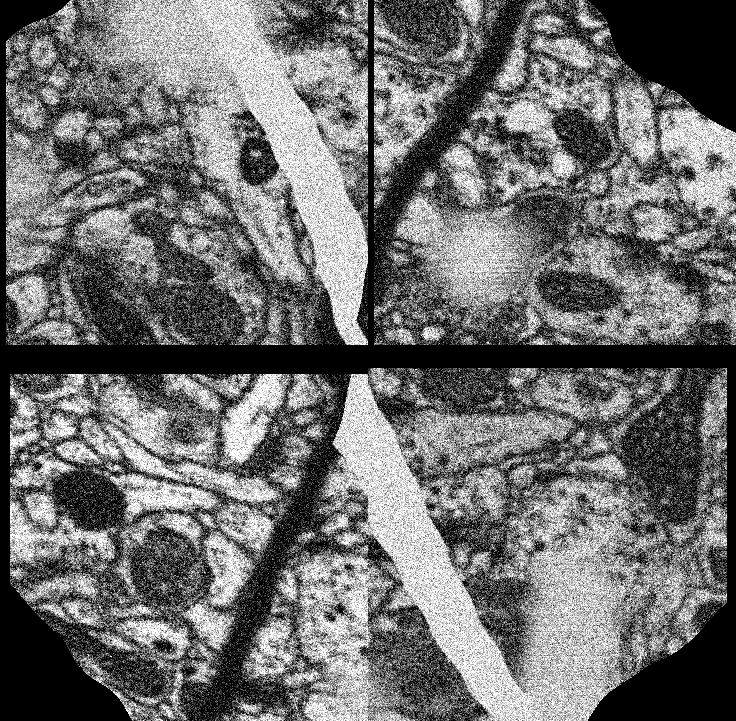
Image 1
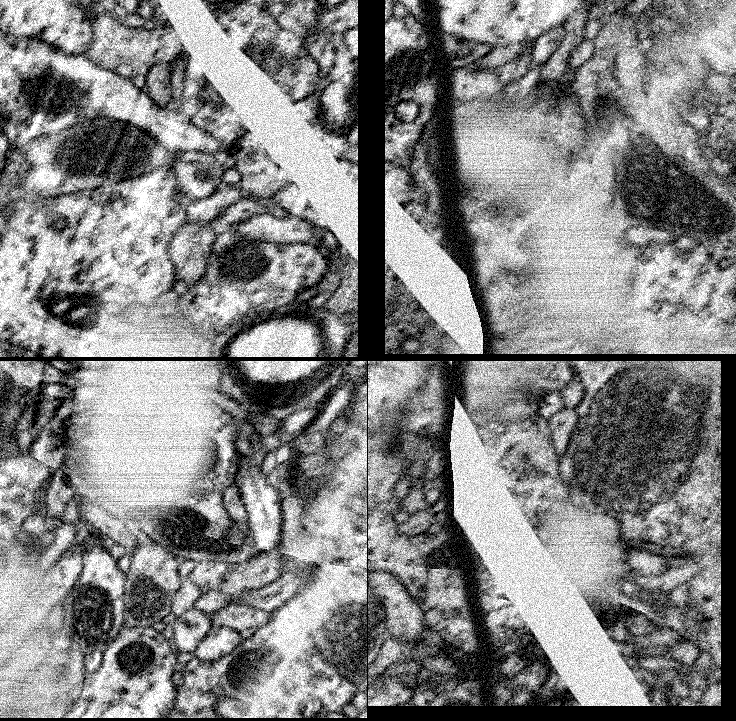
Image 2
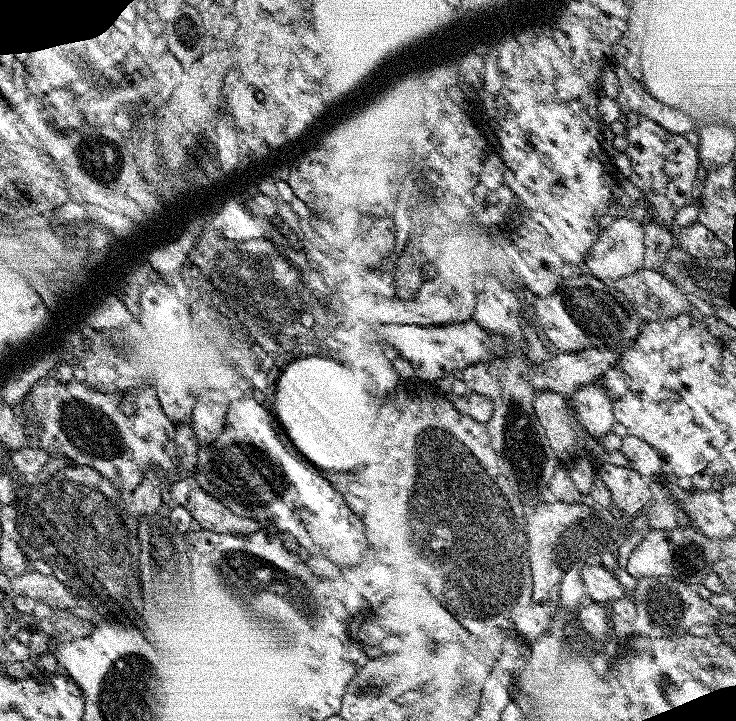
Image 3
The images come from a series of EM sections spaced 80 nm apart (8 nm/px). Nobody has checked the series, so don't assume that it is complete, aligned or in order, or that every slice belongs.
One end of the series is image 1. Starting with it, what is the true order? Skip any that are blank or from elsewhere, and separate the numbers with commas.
1, 2, 3

